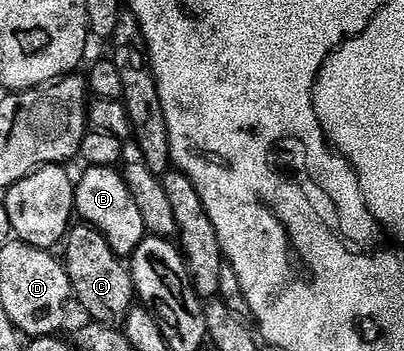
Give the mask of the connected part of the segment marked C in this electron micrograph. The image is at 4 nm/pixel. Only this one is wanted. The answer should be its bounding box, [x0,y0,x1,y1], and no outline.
[63,222,134,329]

